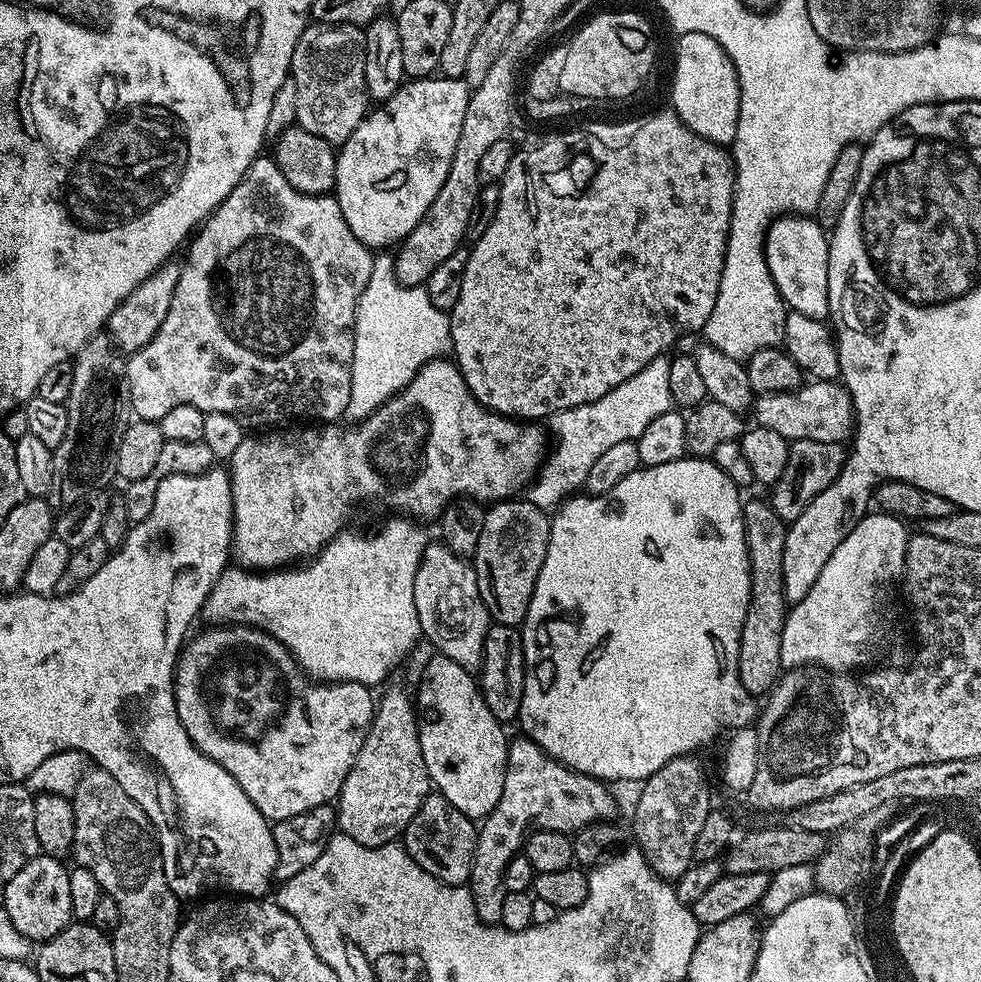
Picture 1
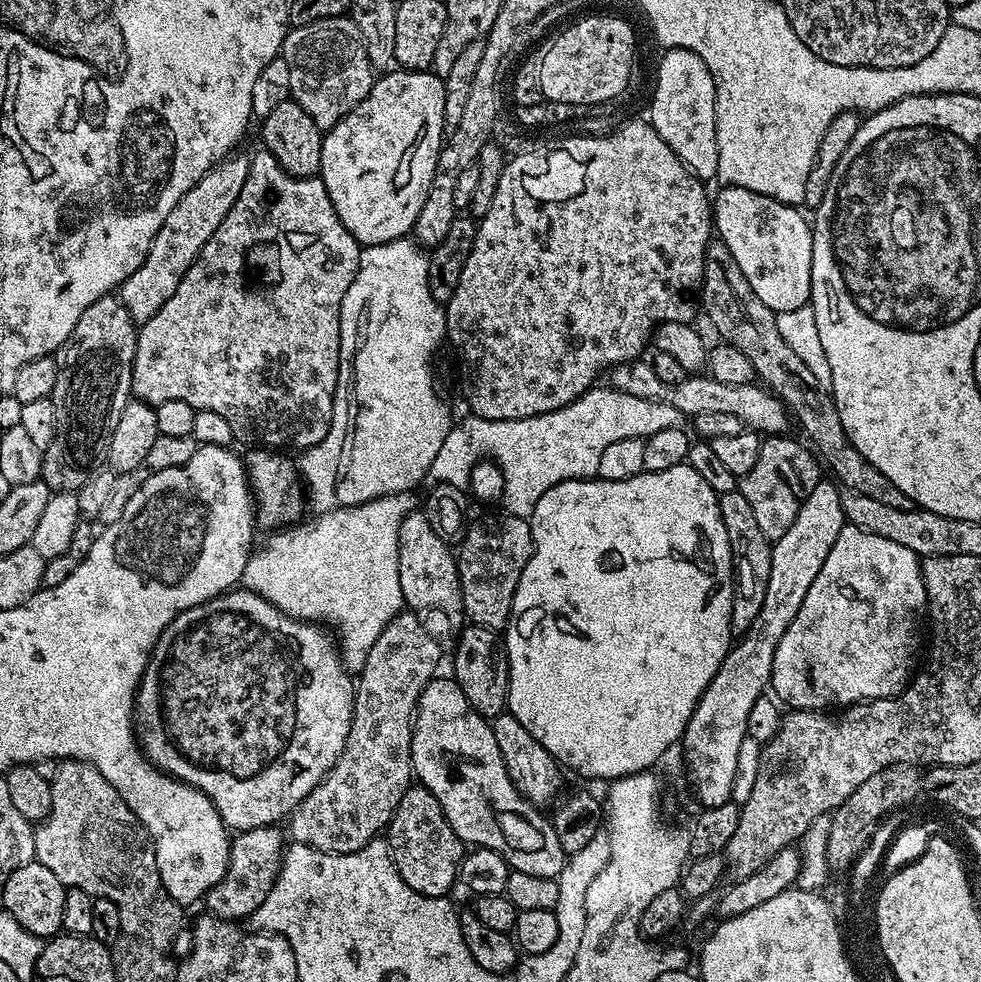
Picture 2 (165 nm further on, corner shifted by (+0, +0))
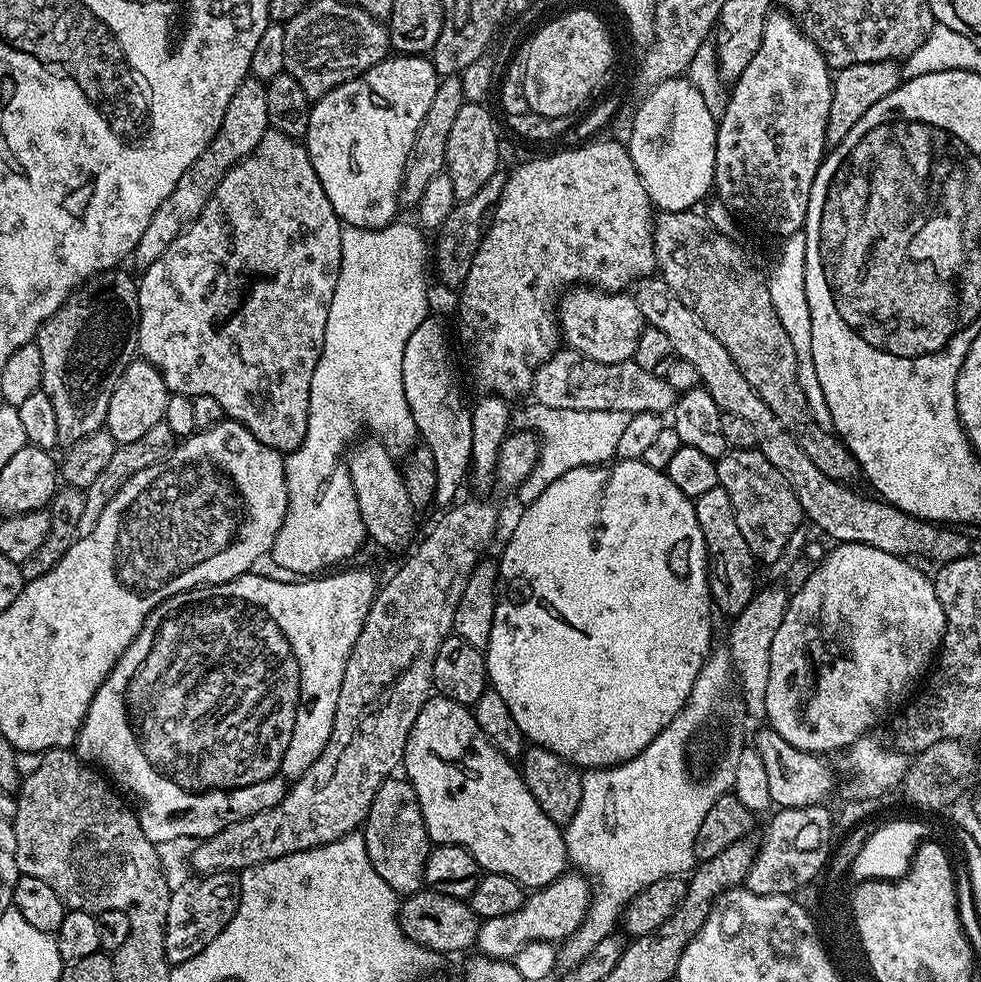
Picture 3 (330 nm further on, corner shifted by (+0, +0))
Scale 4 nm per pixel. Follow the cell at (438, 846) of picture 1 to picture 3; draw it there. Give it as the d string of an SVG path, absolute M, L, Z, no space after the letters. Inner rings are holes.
M390 778L378 786L374 802L370 802L368 818L362 825L366 854L370 854L370 866L401 897L411 896L425 887L424 867L430 851L426 822L422 818L416 791L407 778Z

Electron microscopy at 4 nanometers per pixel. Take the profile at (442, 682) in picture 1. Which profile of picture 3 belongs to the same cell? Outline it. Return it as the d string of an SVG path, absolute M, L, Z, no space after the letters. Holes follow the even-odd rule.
M439 694L429 696L428 701L422 706L418 718L414 718L414 726L410 730L408 741L406 742L402 772L407 780L414 786L416 797L420 803L420 809L422 810L422 818L426 822L428 839L433 845L457 844L458 846L462 846L476 859L478 866L485 873L493 872L494 874L509 876L510 878L514 878L519 884L524 885L525 889L528 890L545 888L547 884L554 883L556 879L564 875L566 865L569 863L569 858L568 850L564 847L564 833L561 825L550 822L550 818L546 818L546 814L542 814L542 806L538 806L538 802L534 802L534 794L530 794L526 782L521 778L519 767L517 767L513 761L509 760L508 757L502 755L502 753L489 742L486 738L486 734L482 734L478 722L473 718L471 711L469 711L465 705L454 702L450 698Z

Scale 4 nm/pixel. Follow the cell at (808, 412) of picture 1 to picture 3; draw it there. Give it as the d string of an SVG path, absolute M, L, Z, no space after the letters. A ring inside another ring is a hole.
M557 350L534 374L531 395L535 403L554 410L622 410L629 414L668 414L678 394L665 377L642 370L642 366L638 366L633 359L607 364L594 362L580 352Z

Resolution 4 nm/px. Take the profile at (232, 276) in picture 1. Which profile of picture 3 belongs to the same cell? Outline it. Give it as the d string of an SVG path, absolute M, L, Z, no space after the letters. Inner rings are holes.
M271 130L262 134L262 142L254 146L254 150L246 158L239 160L225 174L222 182L218 182L218 190L210 194L210 202L202 206L202 214L196 221L185 228L170 246L166 246L166 254L158 258L149 268L143 269L138 280L138 342L139 355L148 360L162 374L169 393L178 396L196 397L210 395L218 402L229 420L236 420L262 442L262 446L270 446L275 452L287 454L298 450L306 438L308 429L308 407L310 406L310 378L314 378L314 366L318 366L318 358L322 354L322 346L326 338L326 318L330 314L330 302L334 298L334 286L338 286L338 274L342 262L342 221L339 214L330 206L330 198L326 198L326 190L322 190L322 182L318 182L318 174L314 174L314 166L310 162L307 147L300 140L290 138L281 132Z

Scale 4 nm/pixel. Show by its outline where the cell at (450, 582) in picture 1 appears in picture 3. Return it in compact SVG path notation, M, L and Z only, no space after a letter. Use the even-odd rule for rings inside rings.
M361 439L346 456L346 467L354 486L354 494L358 498L364 531L371 543L373 540L374 543L385 544L388 548L400 548L411 538L412 531L416 528L418 512L412 507L410 494L406 494L403 471L399 467L396 469L396 464L392 461L393 453L379 440L367 439Z

